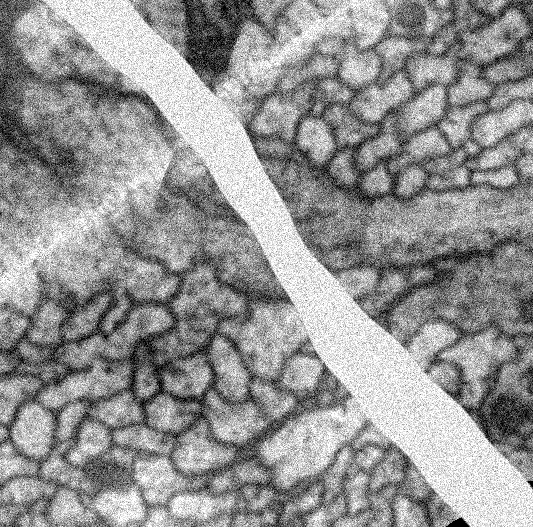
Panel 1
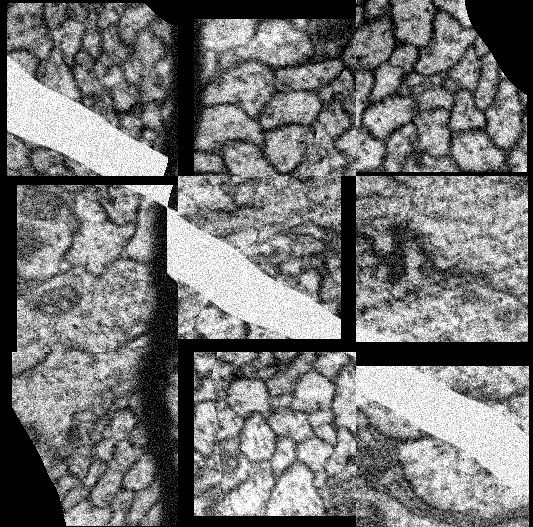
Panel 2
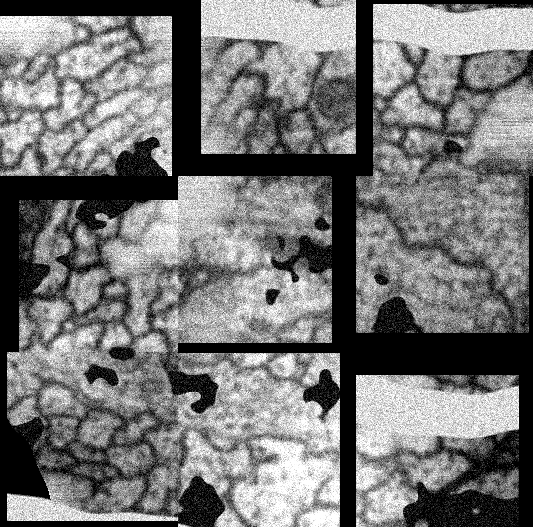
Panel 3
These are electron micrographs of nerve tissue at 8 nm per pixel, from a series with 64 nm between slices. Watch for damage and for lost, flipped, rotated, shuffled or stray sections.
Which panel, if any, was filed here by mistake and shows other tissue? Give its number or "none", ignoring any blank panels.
none

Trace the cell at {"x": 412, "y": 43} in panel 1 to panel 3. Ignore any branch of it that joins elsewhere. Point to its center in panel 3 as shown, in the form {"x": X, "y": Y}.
{"x": 173, "y": 288}

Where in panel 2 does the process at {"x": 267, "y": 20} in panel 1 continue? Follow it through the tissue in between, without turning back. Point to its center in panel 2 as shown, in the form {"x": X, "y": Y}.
{"x": 350, "y": 449}

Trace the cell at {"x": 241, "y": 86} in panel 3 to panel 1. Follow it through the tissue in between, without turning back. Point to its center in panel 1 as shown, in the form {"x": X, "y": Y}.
{"x": 444, "y": 379}

